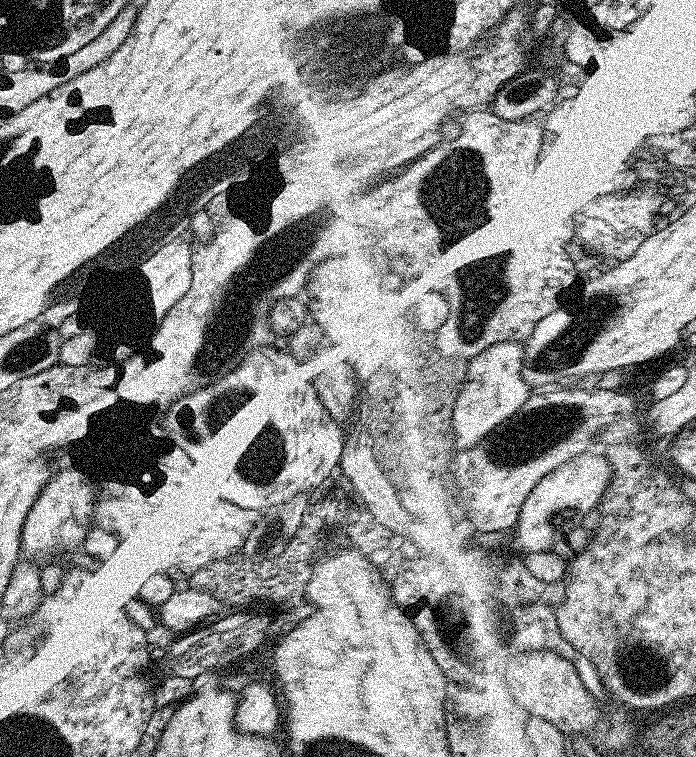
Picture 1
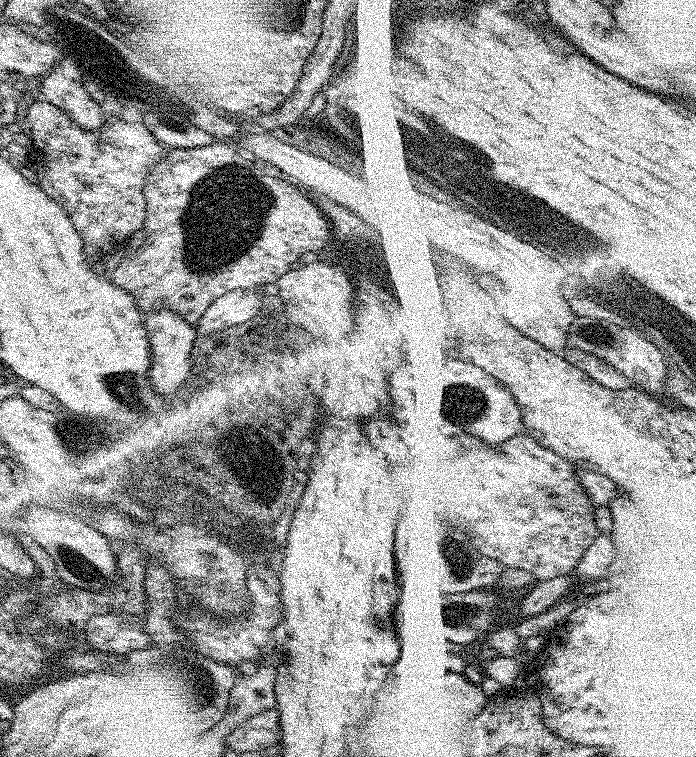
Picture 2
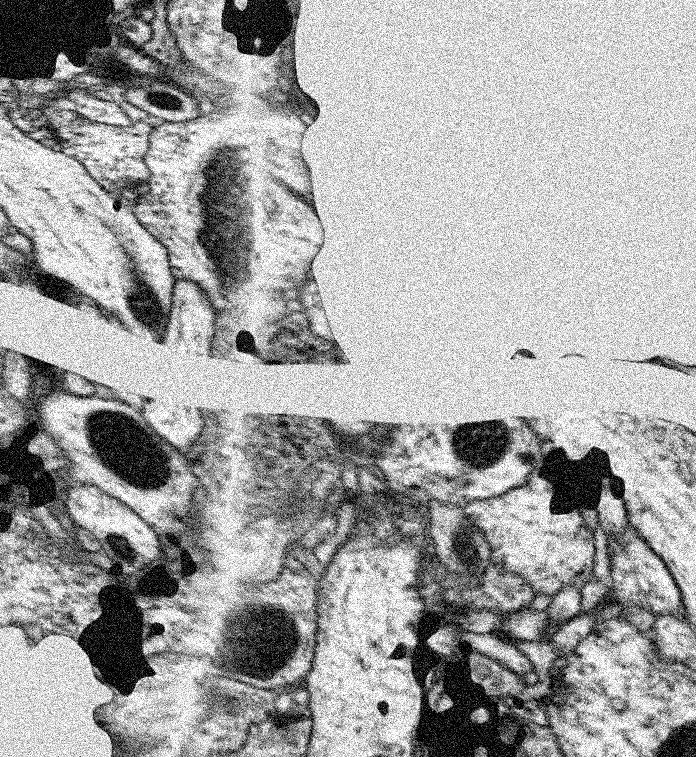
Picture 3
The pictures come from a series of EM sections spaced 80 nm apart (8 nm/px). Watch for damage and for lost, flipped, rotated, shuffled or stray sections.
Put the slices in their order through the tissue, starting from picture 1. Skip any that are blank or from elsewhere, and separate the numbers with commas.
1, 3, 2

